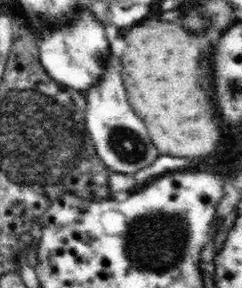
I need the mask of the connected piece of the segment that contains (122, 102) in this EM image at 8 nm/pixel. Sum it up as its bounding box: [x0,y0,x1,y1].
[84,53,160,175]

